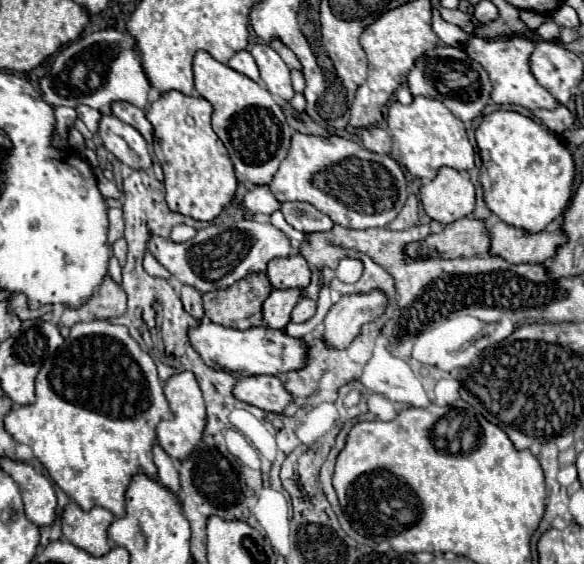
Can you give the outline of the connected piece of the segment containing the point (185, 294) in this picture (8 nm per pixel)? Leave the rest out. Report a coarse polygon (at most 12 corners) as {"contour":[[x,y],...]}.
{"contour":[[193,286],[181,288],[181,302],[193,318],[201,320],[203,294]]}

